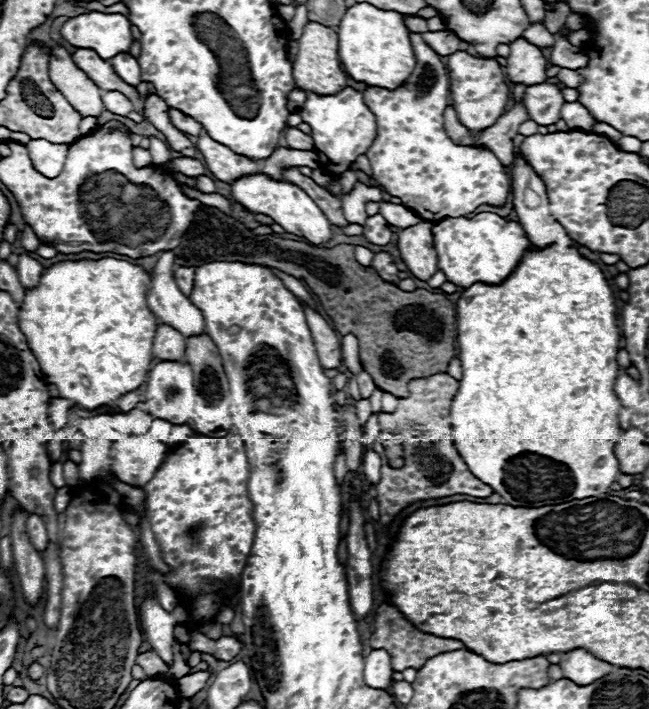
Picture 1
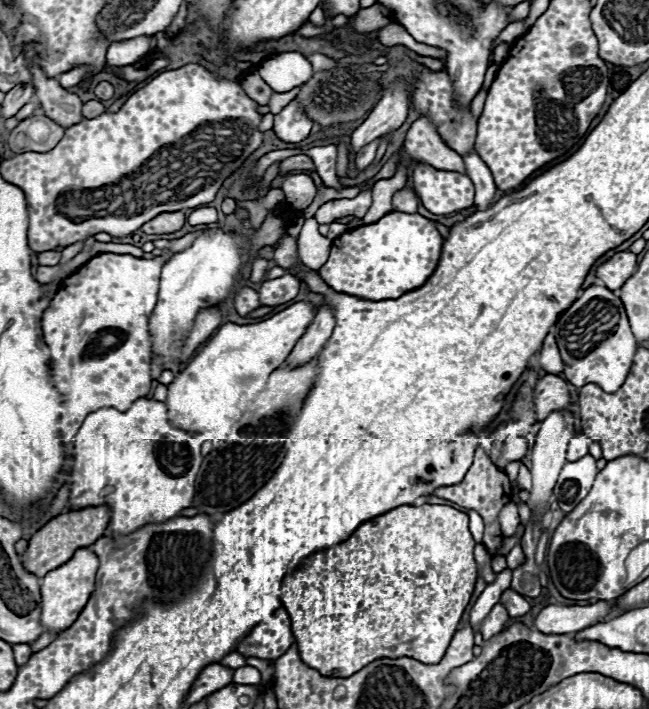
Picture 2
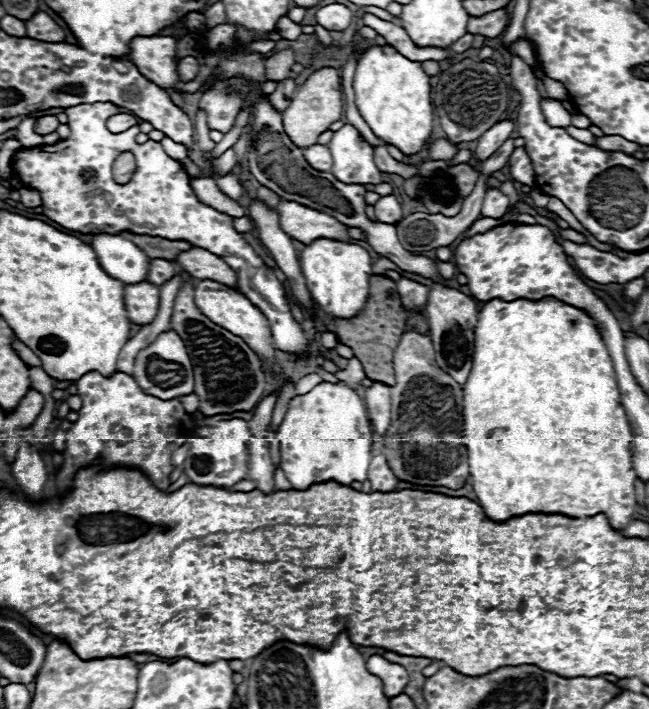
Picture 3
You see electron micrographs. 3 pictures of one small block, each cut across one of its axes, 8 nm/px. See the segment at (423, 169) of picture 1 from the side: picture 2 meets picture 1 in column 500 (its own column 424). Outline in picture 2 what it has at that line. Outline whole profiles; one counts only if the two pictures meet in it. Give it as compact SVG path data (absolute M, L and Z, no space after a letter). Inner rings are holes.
M412 164L412 188L434 214L450 214L474 204L474 186L466 174Z

